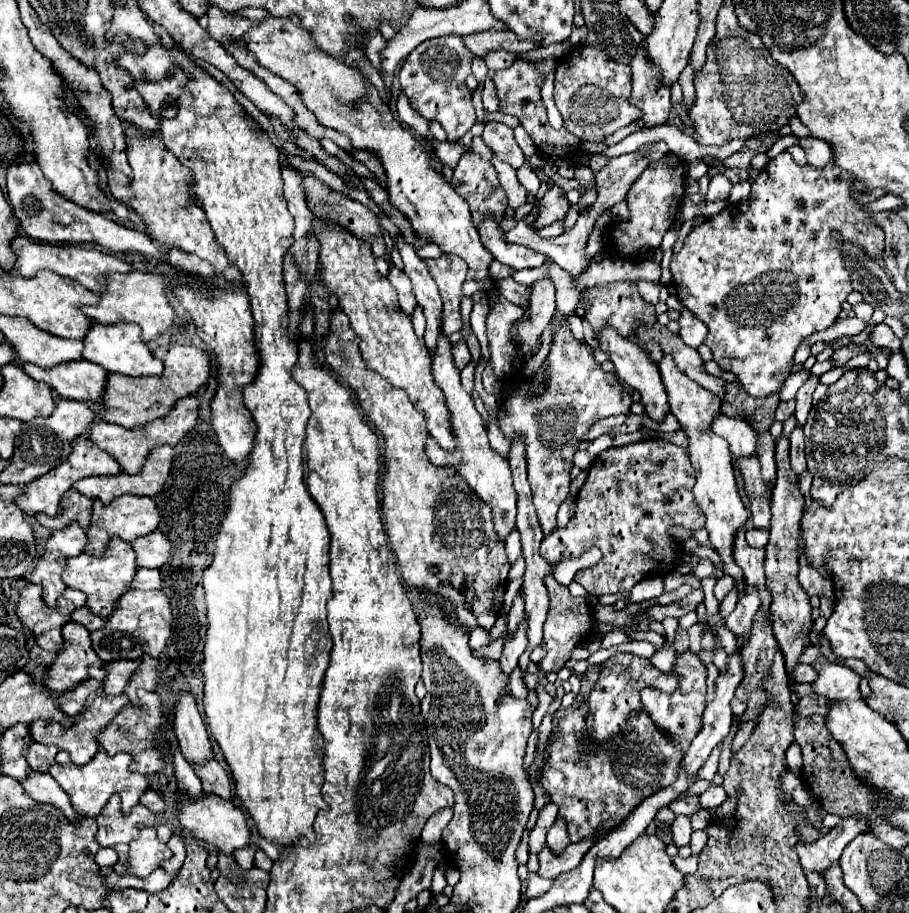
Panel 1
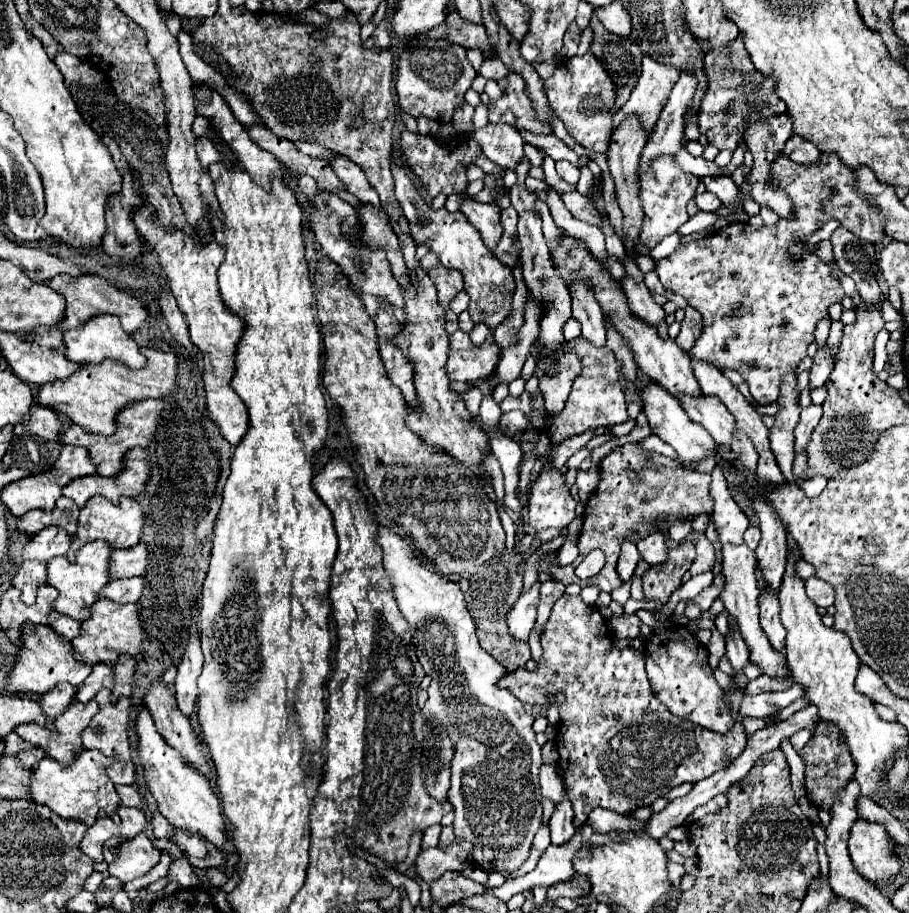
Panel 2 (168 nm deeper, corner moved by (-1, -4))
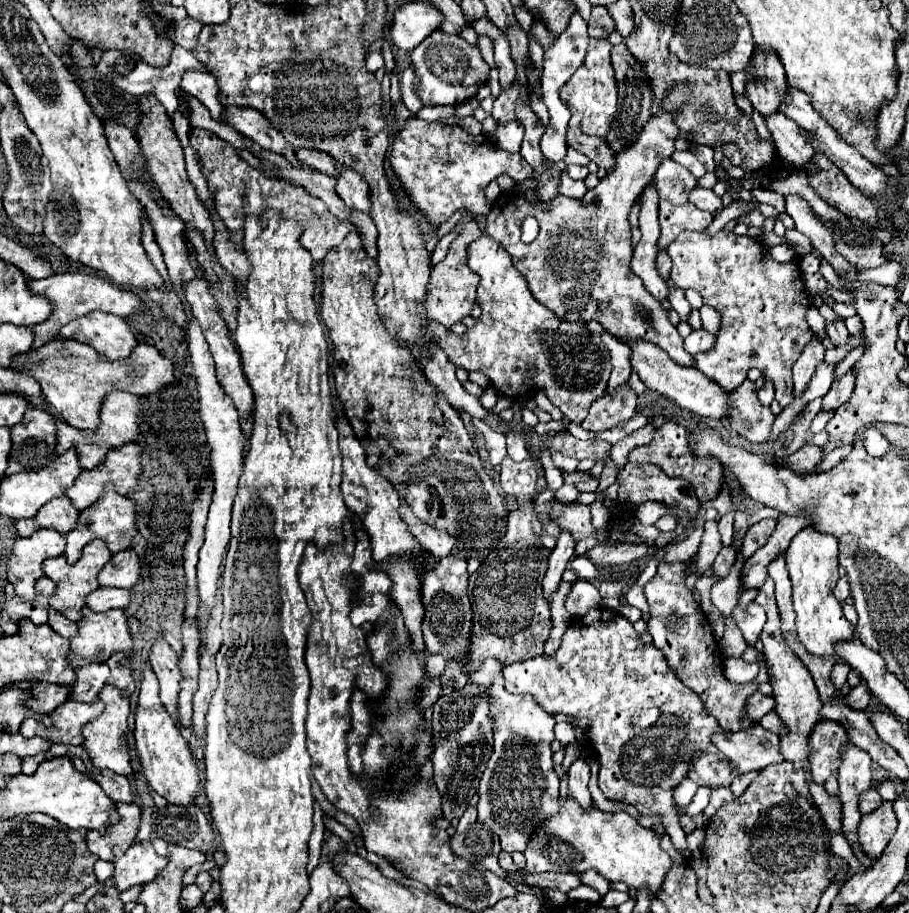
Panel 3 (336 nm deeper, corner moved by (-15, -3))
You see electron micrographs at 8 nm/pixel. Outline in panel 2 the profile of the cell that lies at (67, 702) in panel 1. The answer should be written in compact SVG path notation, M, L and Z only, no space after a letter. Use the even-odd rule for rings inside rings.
M57 684L41 700L41 708L43 708L45 716L51 718L51 720L61 716L61 712L65 712L65 708L75 700L75 694L77 694L77 686L73 686L73 684Z

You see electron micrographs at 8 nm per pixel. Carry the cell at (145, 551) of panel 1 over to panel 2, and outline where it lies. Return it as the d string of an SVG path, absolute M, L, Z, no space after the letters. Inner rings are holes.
M139 542L137 546L127 550L115 550L111 554L111 564L109 564L111 578L115 580L115 578L143 576L147 568L147 560L149 560L149 552L145 542Z

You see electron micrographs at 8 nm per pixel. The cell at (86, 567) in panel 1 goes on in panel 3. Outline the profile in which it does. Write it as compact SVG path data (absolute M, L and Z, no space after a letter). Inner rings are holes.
M93 539L91 543L87 543L87 547L83 547L81 559L79 559L77 563L73 563L73 565L69 565L63 555L61 555L61 557L55 557L55 559L45 559L45 561L43 561L43 571L45 571L45 575L47 575L51 581L55 581L55 585L57 585L55 593L53 593L51 599L49 599L49 605L51 605L53 609L57 609L61 615L65 615L67 619L79 621L79 617L81 617L79 611L81 611L81 607L85 605L85 597L87 597L91 591L99 589L97 575L99 575L99 571L103 569L103 565L105 565L109 559L111 559L111 551L107 549L107 545L105 545L101 539Z

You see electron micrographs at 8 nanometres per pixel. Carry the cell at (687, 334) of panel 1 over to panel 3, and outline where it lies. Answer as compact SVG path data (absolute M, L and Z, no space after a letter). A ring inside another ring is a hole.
M699 329L699 331L691 331L687 337L685 337L685 351L691 353L691 355L697 355L697 353L703 353L707 349L711 349L715 345L715 335L707 333L705 329Z

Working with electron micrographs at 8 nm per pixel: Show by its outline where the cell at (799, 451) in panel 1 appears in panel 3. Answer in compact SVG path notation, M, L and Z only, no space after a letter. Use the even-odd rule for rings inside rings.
M849 369L843 377L837 377L829 389L829 393L823 397L823 409L839 409L853 393L855 385L855 371Z

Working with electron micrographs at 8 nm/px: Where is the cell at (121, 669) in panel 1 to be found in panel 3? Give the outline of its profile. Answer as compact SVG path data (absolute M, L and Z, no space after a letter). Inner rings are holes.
M91 663L87 667L75 669L77 681L71 685L71 699L93 703L101 691L101 687L107 683L109 667L105 663Z

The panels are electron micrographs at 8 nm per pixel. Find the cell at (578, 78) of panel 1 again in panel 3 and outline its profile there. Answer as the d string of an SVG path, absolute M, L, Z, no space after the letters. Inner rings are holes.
M591 39L585 63L561 87L561 101L583 115L581 117L581 131L585 135L597 135L603 139L607 137L611 121L613 121L615 111L617 111L617 83L613 77L609 51L611 51L611 43L607 39Z

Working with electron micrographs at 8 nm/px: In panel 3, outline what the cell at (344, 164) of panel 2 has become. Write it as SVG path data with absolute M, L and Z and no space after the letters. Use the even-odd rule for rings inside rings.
M297 149L297 151L295 151L295 157L297 157L301 163L317 169L319 173L325 173L325 175L331 175L331 177L333 177L333 175L339 175L339 171L335 169L335 159L331 159L331 155L327 155L327 153L323 153L323 151Z

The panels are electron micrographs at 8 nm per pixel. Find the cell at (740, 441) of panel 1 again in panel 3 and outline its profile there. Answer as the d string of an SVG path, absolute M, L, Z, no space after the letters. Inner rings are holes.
M623 339L623 341L627 345L631 345L631 367L639 375L639 379L645 383L645 387L661 393L669 401L677 403L681 409L691 411L691 413L695 413L703 419L723 419L723 417L727 417L727 411L729 411L727 393L717 383L713 383L711 379L701 375L695 367L677 365L673 359L669 359L669 355L663 349L659 349L653 343L647 343L643 339L641 341Z

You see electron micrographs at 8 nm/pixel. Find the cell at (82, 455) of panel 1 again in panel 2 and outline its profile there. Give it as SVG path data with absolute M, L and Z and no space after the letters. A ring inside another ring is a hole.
M65 446L61 450L61 456L57 460L57 464L43 472L43 474L35 474L35 476L29 476L29 478L23 478L23 480L17 480L13 484L9 484L7 488L3 488L1 492L1 502L9 508L9 512L13 516L23 516L27 514L29 510L43 510L43 512L51 512L55 508L55 502L57 498L61 496L61 490L77 480L77 478L83 478L83 476L89 476L89 474L97 474L97 468L95 468L95 462L93 458L89 456L87 448L81 448L81 446Z

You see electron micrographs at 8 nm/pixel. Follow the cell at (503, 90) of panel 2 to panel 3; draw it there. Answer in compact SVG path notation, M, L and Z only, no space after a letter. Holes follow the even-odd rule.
M513 85L509 91L503 91L499 95L499 99L495 99L495 105L493 105L493 119L497 123L507 123L507 121L513 121L515 119L515 105L517 105L517 99L519 99L519 87Z

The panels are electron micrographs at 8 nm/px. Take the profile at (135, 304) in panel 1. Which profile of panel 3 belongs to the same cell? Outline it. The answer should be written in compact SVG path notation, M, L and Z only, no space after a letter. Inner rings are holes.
M65 273L65 275L51 275L51 277L45 277L45 279L31 279L29 281L29 289L35 295L43 295L43 297L47 297L53 303L51 317L47 321L43 321L43 323L33 327L33 331L35 331L35 341L33 341L35 349L43 347L71 319L83 317L83 315L87 315L91 311L103 311L103 313L129 317L143 305L141 299L135 293L121 291L113 283L109 283L109 281L105 281L105 279L97 277L97 275L87 275L87 273Z

